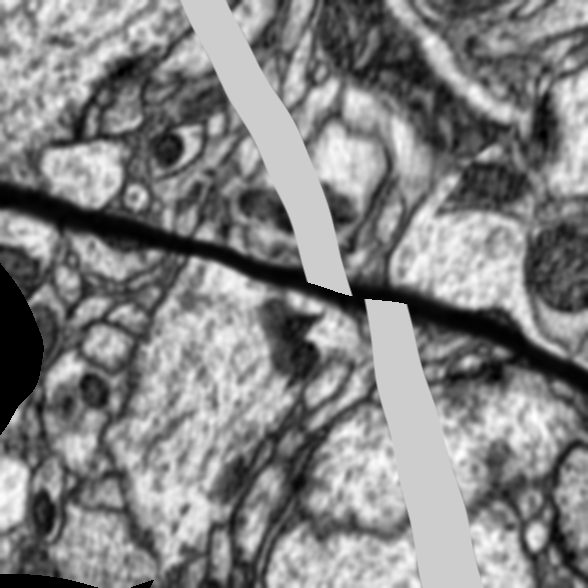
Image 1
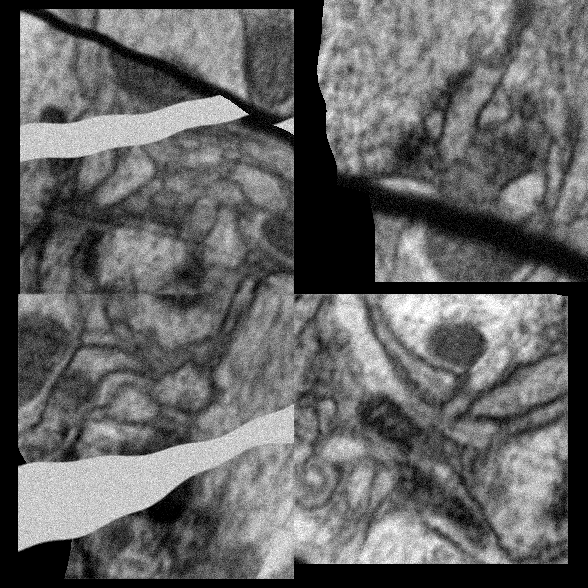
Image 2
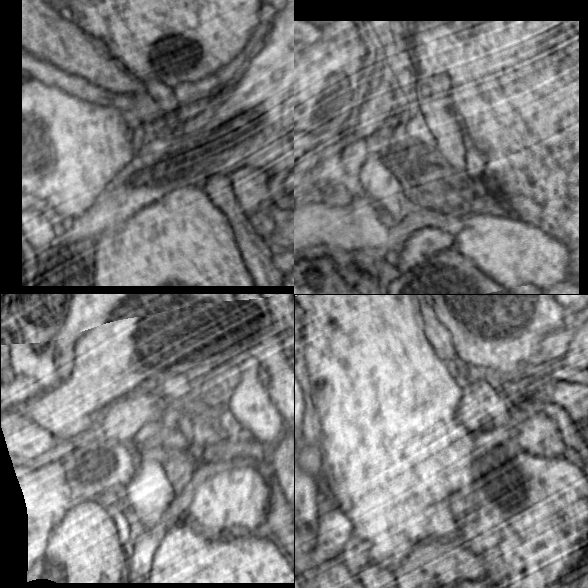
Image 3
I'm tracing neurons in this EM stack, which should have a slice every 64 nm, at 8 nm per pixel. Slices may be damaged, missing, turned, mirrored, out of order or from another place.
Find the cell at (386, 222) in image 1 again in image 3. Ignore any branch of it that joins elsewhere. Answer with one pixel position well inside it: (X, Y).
(252, 183)

